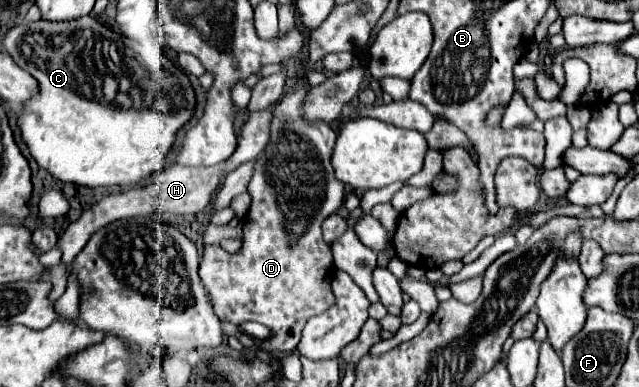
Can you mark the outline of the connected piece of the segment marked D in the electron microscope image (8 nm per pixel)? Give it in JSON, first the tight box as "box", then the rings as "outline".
{"box":[200,79,344,353],"outline":[[[304,79],[302,83],[294,85],[278,105],[272,107],[272,137],[264,157],[260,155],[260,159],[256,161],[254,177],[248,185],[252,205],[244,219],[244,239],[240,253],[228,255],[220,245],[207,245],[200,263],[200,279],[212,299],[216,315],[222,321],[234,323],[236,327],[246,321],[256,321],[274,331],[274,337],[264,343],[266,353],[294,349],[300,341],[300,333],[306,321],[314,315],[324,313],[334,303],[334,295],[330,291],[332,275],[328,275],[332,251],[322,239],[322,221],[332,213],[338,213],[344,199],[344,183],[334,177],[334,167],[330,163],[336,141],[332,127],[326,123],[308,125],[300,119],[302,97],[308,93],[308,89],[310,85]]]}

